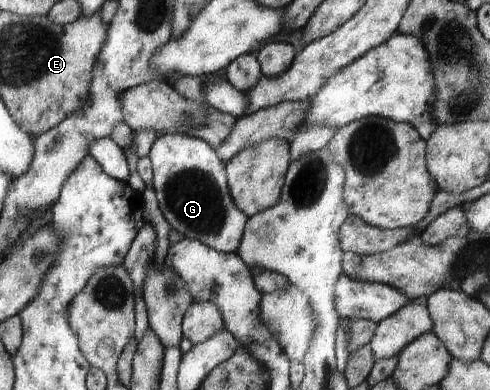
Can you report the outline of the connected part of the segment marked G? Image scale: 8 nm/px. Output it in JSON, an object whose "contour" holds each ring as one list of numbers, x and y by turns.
{"contour":[[163,134,156,137,147,156,152,164,148,177,156,192,159,209,172,230,177,230,185,238,204,242,213,250,235,254,241,248,245,224,249,219,239,210,230,194,226,164,214,147,208,142,203,142,202,138,188,134]]}

